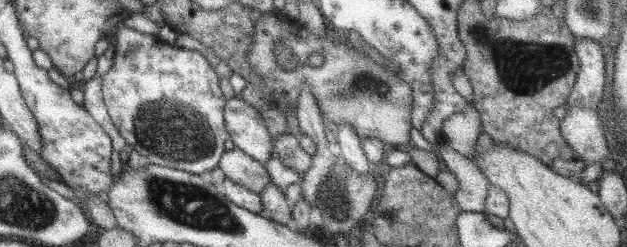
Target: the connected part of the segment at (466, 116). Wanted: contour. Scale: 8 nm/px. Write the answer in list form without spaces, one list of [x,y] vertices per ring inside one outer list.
[[[469,105],[462,112],[449,116],[441,131],[454,152],[473,161],[472,151],[480,133],[480,117],[473,106]]]

